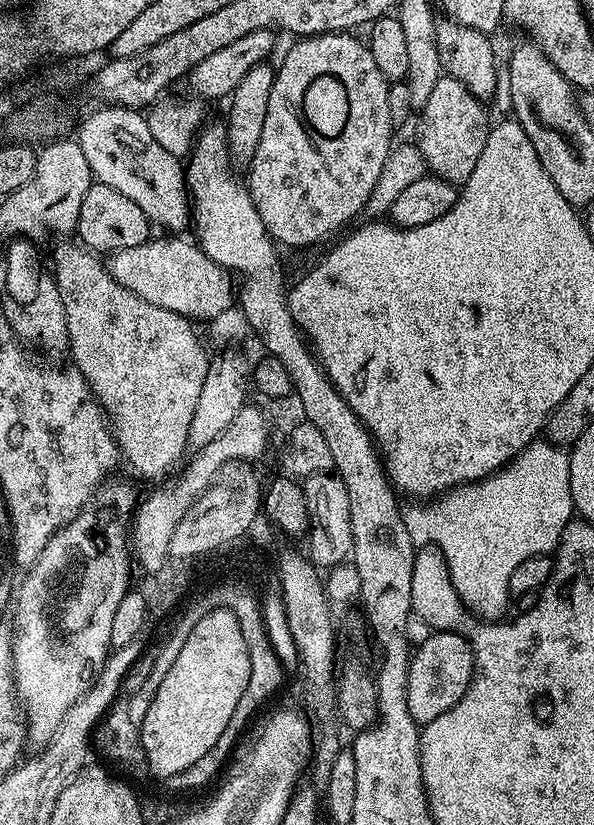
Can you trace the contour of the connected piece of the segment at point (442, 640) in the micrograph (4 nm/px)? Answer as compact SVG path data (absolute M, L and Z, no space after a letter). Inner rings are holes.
M436 630L431 635L429 640L421 642L417 652L415 649L411 653L408 661L406 702L410 714L420 726L438 718L438 714L450 711L464 697L468 685L472 682L472 672L463 672L460 669L470 652L465 637L456 630ZM460 656L464 656L464 660Z

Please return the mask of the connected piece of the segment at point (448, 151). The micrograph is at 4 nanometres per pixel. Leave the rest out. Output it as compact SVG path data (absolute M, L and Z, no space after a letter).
M447 74L433 83L426 106L419 109L420 152L424 163L435 175L451 184L463 186L468 183L474 166L484 153L488 141L490 123L484 113L485 105L461 80Z

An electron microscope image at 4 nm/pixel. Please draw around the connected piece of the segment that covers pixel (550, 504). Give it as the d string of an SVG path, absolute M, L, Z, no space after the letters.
M537 438L499 472L470 484L461 484L429 504L432 504L429 508L416 508L407 513L406 523L413 541L417 545L437 544L444 555L443 567L460 599L480 615L477 617L499 621L503 617L500 615L510 608L510 577L514 570L530 558L555 553L562 534L574 519L568 452L547 439Z

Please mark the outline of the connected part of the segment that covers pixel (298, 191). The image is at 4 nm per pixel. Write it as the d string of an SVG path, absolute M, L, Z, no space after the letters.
M325 32L319 36L309 36L307 38L300 38L295 41L296 45L289 50L284 56L284 61L278 64L276 68L276 81L274 82L274 90L270 90L270 110L266 110L266 126L262 126L262 138L258 142L258 150L252 156L250 161L250 167L252 169L248 172L248 180L246 176L246 187L248 193L252 196L254 206L258 210L258 214L262 218L262 222L266 226L268 235L272 237L273 241L277 245L283 246L283 244L289 244L292 248L304 248L307 244L316 244L319 240L327 238L331 232L339 230L343 224L348 224L356 215L360 216L364 211L364 207L367 204L367 199L370 198L371 191L374 190L375 183L379 180L379 175L382 172L382 168L387 165L389 153L393 151L394 145L392 145L392 127L394 127L394 121L390 114L390 94L388 93L390 87L390 81L387 80L382 74L382 70L378 68L378 62L374 62L374 54L372 53L371 47L367 43L364 44L360 40L355 40L355 35L349 34L348 32Z

